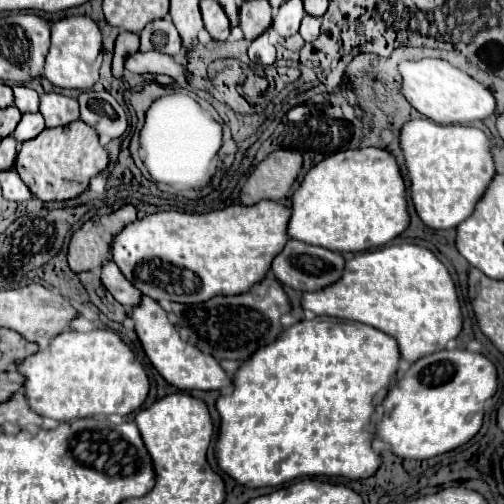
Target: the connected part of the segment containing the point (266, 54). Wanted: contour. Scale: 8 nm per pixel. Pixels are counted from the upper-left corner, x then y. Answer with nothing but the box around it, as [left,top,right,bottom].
[248,33,276,65]

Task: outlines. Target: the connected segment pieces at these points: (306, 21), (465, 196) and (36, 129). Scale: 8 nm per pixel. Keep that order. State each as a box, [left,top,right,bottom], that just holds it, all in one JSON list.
[[300,15,320,43],[400,119,496,229],[14,113,44,143]]

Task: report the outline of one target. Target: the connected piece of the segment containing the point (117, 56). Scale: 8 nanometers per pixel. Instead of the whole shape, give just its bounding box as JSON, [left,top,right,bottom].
[112,31,138,79]

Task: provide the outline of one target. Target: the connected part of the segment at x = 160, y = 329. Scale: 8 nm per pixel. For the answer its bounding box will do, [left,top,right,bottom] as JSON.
[132,297,232,391]

